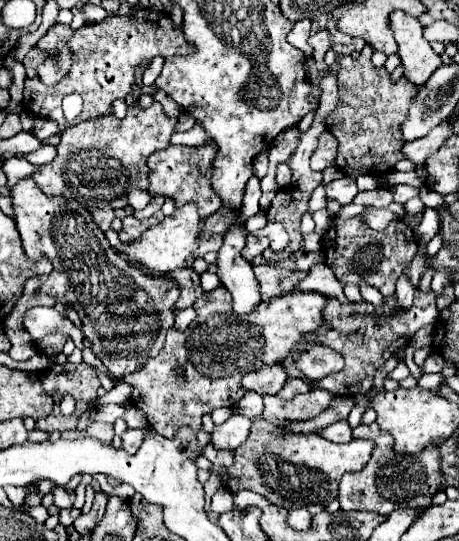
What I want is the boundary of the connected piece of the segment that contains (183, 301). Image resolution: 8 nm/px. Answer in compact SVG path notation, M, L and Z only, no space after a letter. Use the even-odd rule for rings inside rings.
M182 267L180 271L164 273L162 277L168 279L168 281L174 281L178 285L178 289L180 289L180 299L174 305L174 309L178 309L178 311L190 307L196 301L196 297L202 295L200 277L196 275L196 271L192 267Z

